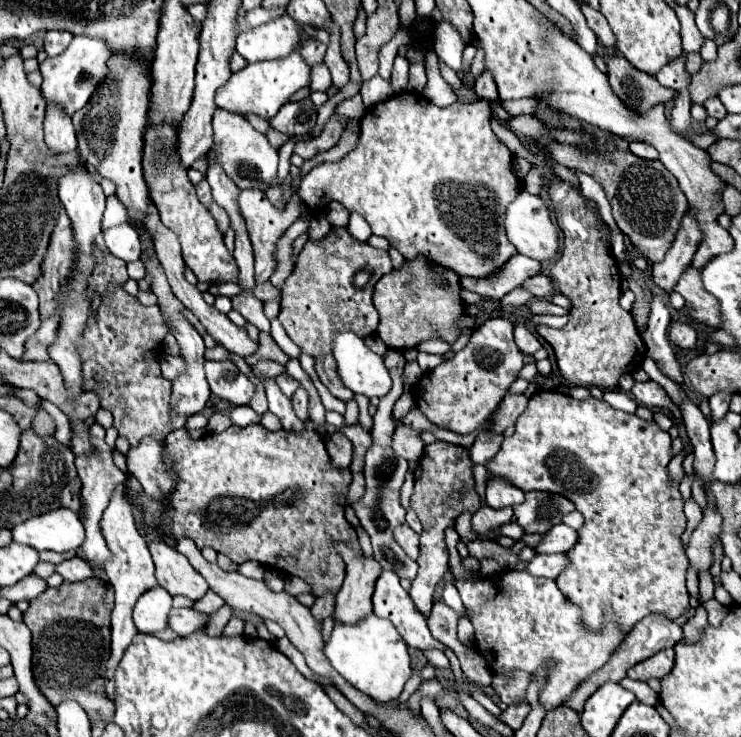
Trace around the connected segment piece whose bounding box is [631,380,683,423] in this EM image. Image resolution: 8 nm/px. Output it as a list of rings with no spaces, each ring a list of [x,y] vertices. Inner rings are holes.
[[[637,382],[631,390],[631,396],[637,400],[637,404],[645,404],[647,408],[667,408],[679,423],[683,423],[681,411],[657,382]]]

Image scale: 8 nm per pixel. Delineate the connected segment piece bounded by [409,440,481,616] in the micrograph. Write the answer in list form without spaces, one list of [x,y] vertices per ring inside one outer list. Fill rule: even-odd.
[[[433,442],[425,446],[425,452],[415,468],[415,492],[411,496],[411,508],[415,510],[419,522],[423,524],[421,532],[421,554],[417,558],[419,572],[411,584],[409,596],[423,616],[429,616],[433,606],[433,592],[439,580],[449,570],[447,566],[447,546],[445,546],[445,530],[455,526],[455,520],[463,512],[475,514],[481,508],[481,498],[475,492],[473,482],[473,462],[469,458],[469,448],[455,446],[449,442]],[[429,450],[429,456],[427,456]]]

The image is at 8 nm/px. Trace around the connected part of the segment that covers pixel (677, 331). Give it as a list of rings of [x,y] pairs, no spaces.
[[[683,322],[671,324],[669,340],[683,350],[695,350],[697,348],[697,332],[689,324],[683,324]]]

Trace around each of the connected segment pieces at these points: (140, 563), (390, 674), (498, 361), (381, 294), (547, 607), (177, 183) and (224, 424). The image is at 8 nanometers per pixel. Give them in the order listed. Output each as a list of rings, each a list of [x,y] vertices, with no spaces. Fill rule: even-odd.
[[[119,486],[109,502],[109,506],[105,508],[103,516],[101,516],[101,534],[105,536],[105,542],[109,544],[109,552],[113,552],[113,560],[109,560],[109,564],[105,564],[105,574],[115,590],[115,608],[113,608],[113,614],[111,614],[111,636],[113,636],[113,642],[111,642],[111,658],[107,662],[107,682],[105,682],[105,690],[107,690],[107,696],[113,700],[113,692],[115,692],[115,684],[113,684],[113,672],[125,652],[125,648],[131,644],[133,636],[137,634],[135,630],[135,624],[131,620],[131,612],[133,612],[133,606],[137,602],[137,598],[153,588],[157,584],[155,580],[155,566],[153,566],[153,560],[151,560],[151,554],[147,550],[147,542],[145,538],[137,532],[137,526],[135,526],[135,520],[133,520],[133,506],[125,500],[123,496],[125,492],[125,486]]]
[[[375,614],[367,616],[355,626],[337,622],[329,642],[325,644],[325,656],[353,688],[379,704],[395,700],[403,692],[403,686],[411,676],[411,658],[407,644],[403,642],[395,626],[389,624],[389,620],[377,618]]]
[[[489,318],[473,330],[463,350],[423,374],[413,386],[413,396],[417,408],[431,424],[457,434],[475,432],[485,426],[521,368],[523,354],[513,340],[513,322],[507,318]]]
[[[425,258],[405,262],[399,272],[389,272],[375,284],[373,304],[379,312],[377,336],[391,350],[415,348],[419,342],[435,334],[453,342],[459,334],[455,322],[463,314],[463,300],[459,292],[459,276],[453,270],[437,266]]]
[[[507,570],[501,574],[501,582],[497,578],[483,578],[475,584],[469,582],[457,582],[455,584],[465,606],[469,608],[471,624],[475,626],[475,640],[477,640],[477,650],[483,652],[485,660],[489,662],[493,672],[511,672],[511,670],[525,670],[525,672],[535,672],[539,666],[545,666],[547,660],[553,660],[555,666],[549,670],[549,680],[545,688],[541,690],[541,704],[545,710],[557,708],[577,686],[581,680],[585,680],[593,670],[601,668],[611,652],[619,646],[619,642],[625,638],[621,628],[617,624],[605,624],[601,632],[595,630],[585,630],[581,624],[581,608],[571,604],[557,588],[555,580],[547,578],[533,578],[525,570]]]
[[[147,126],[143,148],[143,172],[145,182],[149,186],[149,196],[161,214],[161,222],[179,236],[183,260],[187,268],[193,270],[199,282],[237,282],[239,270],[235,258],[227,252],[223,244],[223,234],[217,230],[211,212],[197,200],[195,188],[187,178],[187,168],[179,162],[177,132],[179,126]]]
[[[215,412],[215,414],[211,414],[211,418],[209,418],[207,430],[209,430],[209,432],[225,432],[231,424],[233,424],[233,422],[229,420],[227,414],[223,414],[223,412]]]

